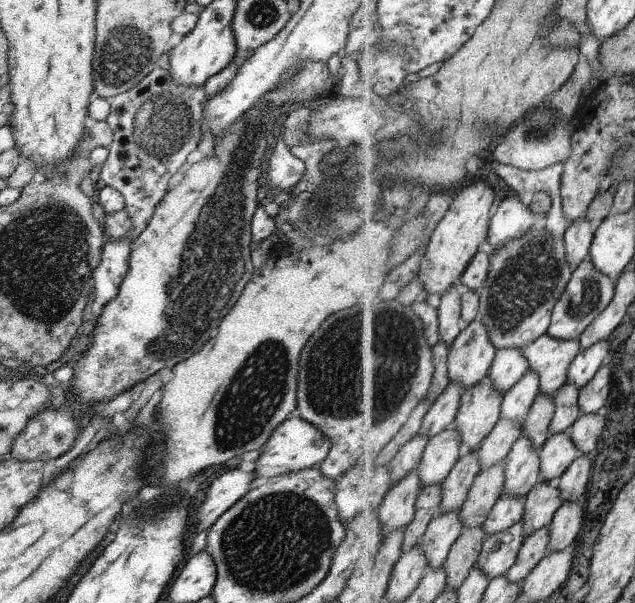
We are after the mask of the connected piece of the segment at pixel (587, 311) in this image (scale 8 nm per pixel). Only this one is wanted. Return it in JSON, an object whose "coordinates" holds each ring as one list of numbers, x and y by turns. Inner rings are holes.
{"coordinates":[[590,256,573,272,572,279,566,288,565,295,558,300,553,311,553,323,548,334,558,340,576,340,581,338,586,328,606,310,615,296,616,282,602,274]]}

